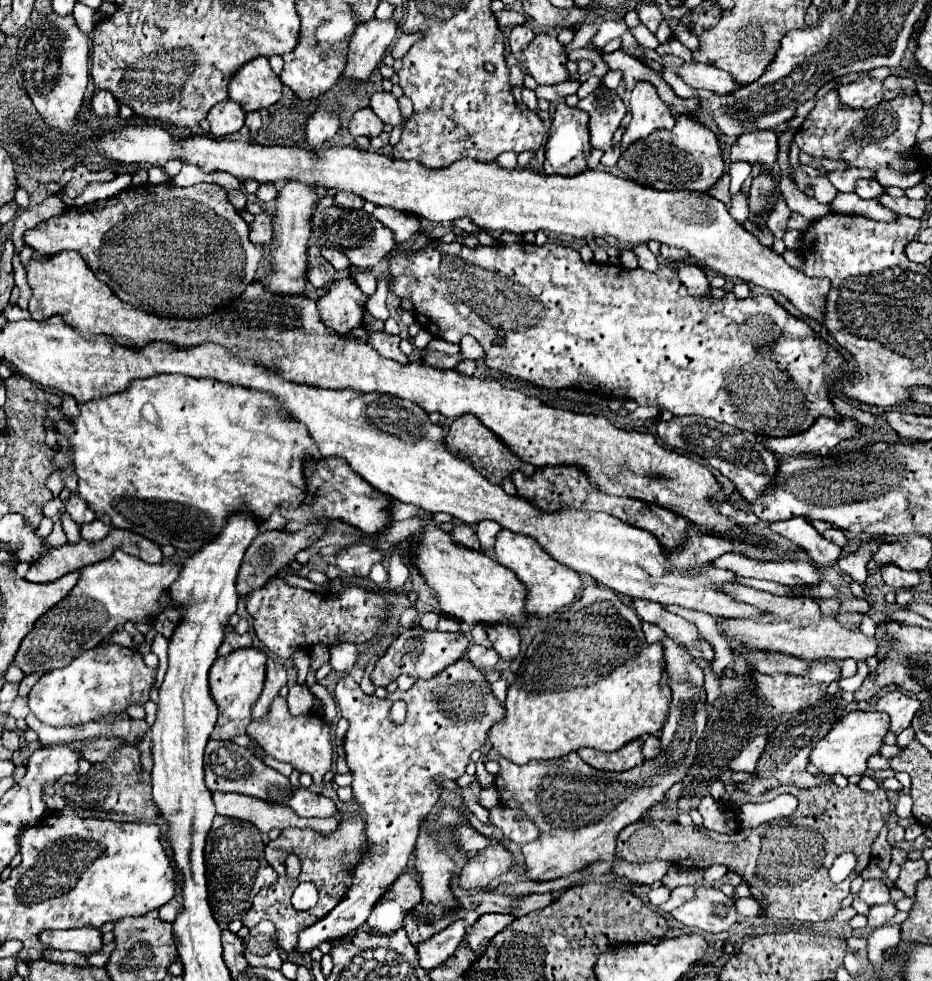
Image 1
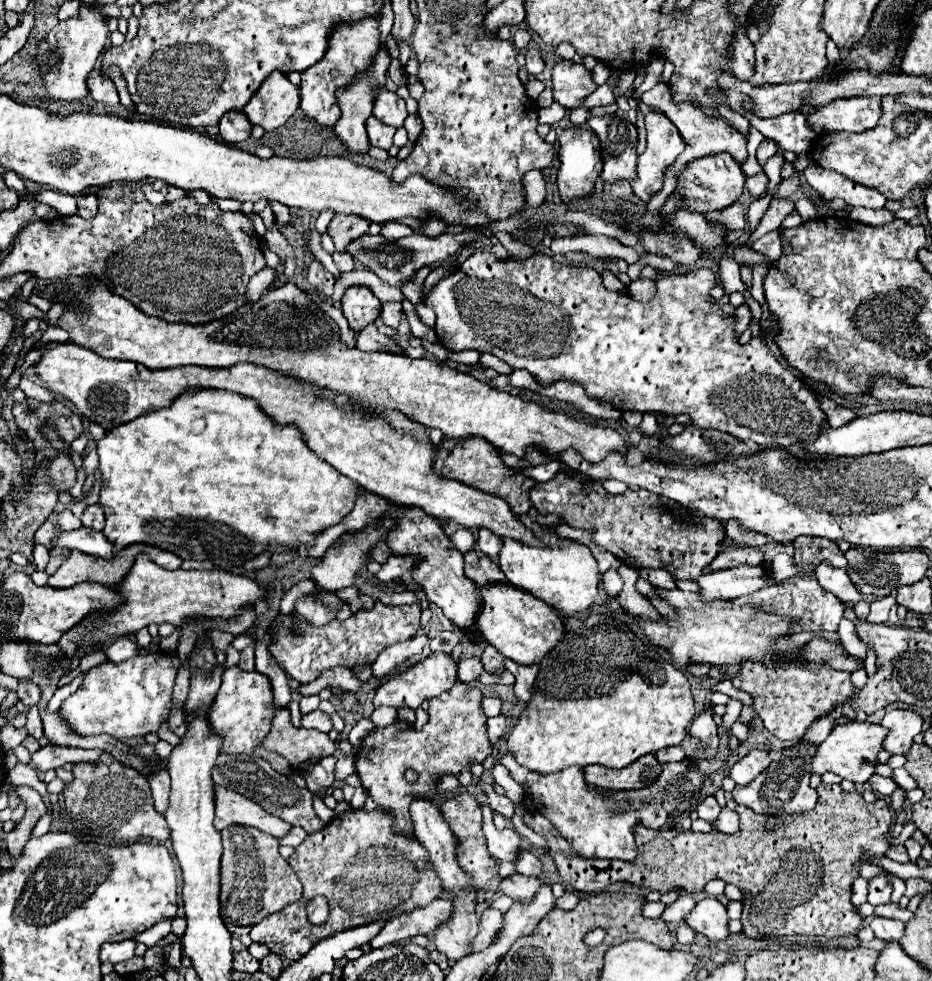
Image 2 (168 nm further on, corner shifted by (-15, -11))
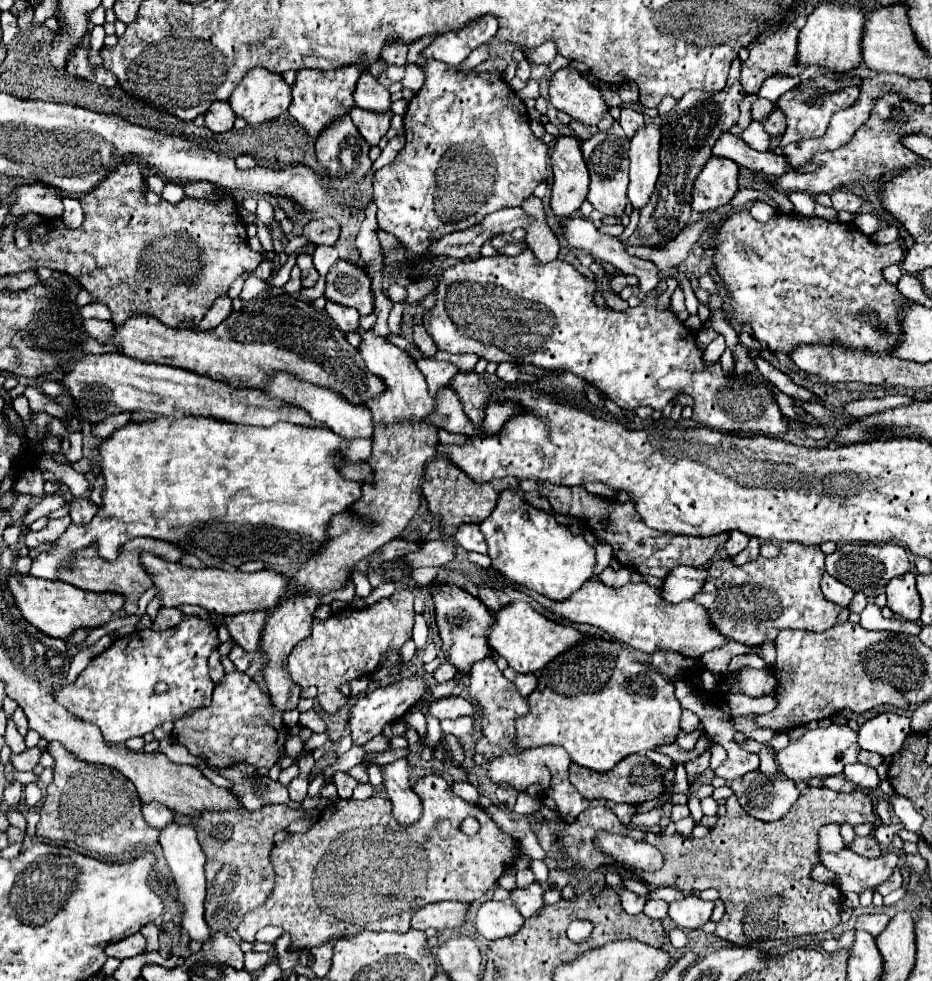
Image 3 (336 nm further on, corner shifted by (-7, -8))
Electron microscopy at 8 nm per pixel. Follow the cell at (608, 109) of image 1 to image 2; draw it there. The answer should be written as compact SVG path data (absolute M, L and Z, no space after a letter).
M592 116L588 120L588 126L596 132L602 144L602 160L604 170L602 178L610 184L624 178L632 180L636 176L636 142L638 142L638 130L632 122L616 116Z

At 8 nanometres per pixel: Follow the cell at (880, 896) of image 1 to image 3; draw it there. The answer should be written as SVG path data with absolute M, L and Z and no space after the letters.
M840 849L838 853L820 851L820 863L838 875L840 891L860 893L862 889L874 891L880 881L886 881L892 875L892 869L898 865L898 851L890 849L876 859L860 857L850 849Z

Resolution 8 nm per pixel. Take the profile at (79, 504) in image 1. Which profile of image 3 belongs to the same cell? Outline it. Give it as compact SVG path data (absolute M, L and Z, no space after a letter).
M78 497L70 501L70 519L74 525L90 523L96 513L98 513L98 507L86 497Z

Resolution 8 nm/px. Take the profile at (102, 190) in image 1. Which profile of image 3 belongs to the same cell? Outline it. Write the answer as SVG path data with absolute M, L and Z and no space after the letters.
M166 181L164 183L164 189L162 189L162 199L170 201L170 203L176 203L180 199L184 199L184 189L182 185L174 183L174 181Z

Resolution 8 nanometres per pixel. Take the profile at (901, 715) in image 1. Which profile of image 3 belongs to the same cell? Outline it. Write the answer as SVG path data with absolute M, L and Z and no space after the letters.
M880 713L868 719L858 731L858 745L864 751L892 757L900 751L906 735L910 733L910 719L896 713Z

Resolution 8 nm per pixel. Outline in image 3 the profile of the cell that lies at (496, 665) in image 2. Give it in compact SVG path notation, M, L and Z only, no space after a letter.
M486 657L486 659L472 665L468 687L470 687L470 699L482 709L482 733L484 733L484 737L494 747L500 747L502 751L514 749L514 737L516 737L514 721L516 721L516 717L528 713L528 701L518 693L516 685L512 685L512 681L508 681L502 675L502 671L494 663L494 657Z

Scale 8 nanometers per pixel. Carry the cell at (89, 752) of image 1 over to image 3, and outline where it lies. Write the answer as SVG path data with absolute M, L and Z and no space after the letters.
M32 747L32 749L26 749L24 753L20 755L10 755L10 765L16 769L16 771L32 771L36 765L38 765L38 759L40 759L40 749L38 747Z

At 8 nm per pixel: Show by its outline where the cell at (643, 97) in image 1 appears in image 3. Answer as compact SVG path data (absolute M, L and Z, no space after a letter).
M644 125L630 141L628 199L632 209L642 209L654 193L660 173L660 127Z

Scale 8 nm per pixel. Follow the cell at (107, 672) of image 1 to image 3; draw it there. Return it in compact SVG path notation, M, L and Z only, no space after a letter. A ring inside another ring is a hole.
M196 615L184 617L176 627L166 631L152 631L152 629L134 631L132 635L118 637L104 653L94 657L74 683L54 693L54 699L62 707L72 711L72 715L98 725L104 741L112 745L120 745L130 737L144 737L164 721L178 721L186 713L210 705L214 683L208 675L208 657L218 645L220 641L218 641L216 627L212 627L210 621L200 619ZM158 683L168 685L166 691L156 693Z

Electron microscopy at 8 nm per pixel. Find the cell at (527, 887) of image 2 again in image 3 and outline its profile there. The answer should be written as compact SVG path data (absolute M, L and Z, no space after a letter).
M532 883L532 885L524 887L524 889L514 889L514 891L510 893L510 897L512 897L514 903L516 903L516 907L520 909L520 913L522 913L526 919L538 915L538 911L544 907L542 895L544 895L544 889L542 889L540 883Z

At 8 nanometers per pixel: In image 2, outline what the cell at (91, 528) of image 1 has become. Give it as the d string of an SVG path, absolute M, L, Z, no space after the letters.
M84 526L72 532L58 532L58 536L52 540L52 546L80 550L104 560L110 560L114 556L114 544L104 536L104 532L92 532Z

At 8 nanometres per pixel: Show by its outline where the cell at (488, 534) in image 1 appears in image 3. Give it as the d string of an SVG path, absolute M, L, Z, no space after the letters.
M470 523L470 525L460 525L456 535L454 535L454 541L458 545L462 545L466 551L476 551L476 553L486 553L486 541L484 541L484 535L480 533L478 525Z

